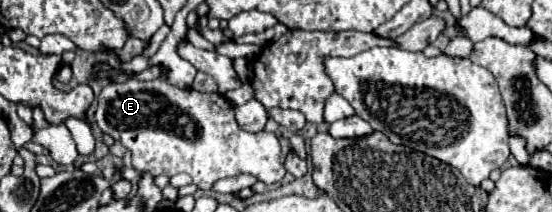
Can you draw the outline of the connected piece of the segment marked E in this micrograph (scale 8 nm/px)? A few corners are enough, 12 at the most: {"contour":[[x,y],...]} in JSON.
{"contour":[[109,83],[99,129],[133,169],[285,175],[275,133],[247,133],[221,93]]}

